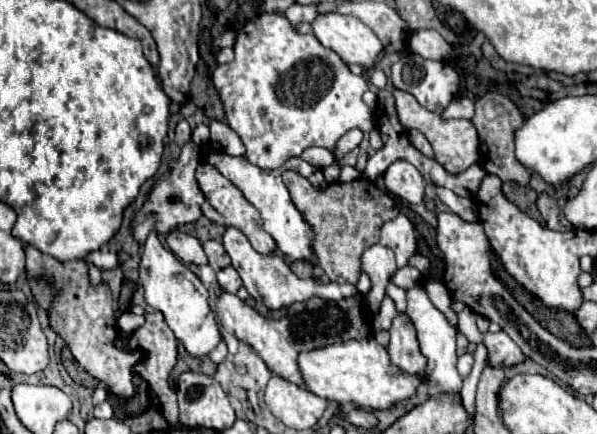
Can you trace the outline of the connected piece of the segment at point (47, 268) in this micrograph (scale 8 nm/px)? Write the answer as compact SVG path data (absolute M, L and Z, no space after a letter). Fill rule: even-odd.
M26 244L26 272L32 276L48 276L54 280L62 292L56 294L52 316L50 316L50 326L54 328L56 334L60 334L66 344L70 346L76 362L80 362L90 376L106 382L110 392L116 396L130 398L134 396L136 388L132 384L134 378L134 366L138 360L142 360L140 350L124 351L114 348L114 338L116 338L116 316L112 308L112 294L106 284L100 284L96 288L90 286L88 282L88 266L84 260L70 260L70 262L60 262L54 260L54 256L40 252L38 248Z

